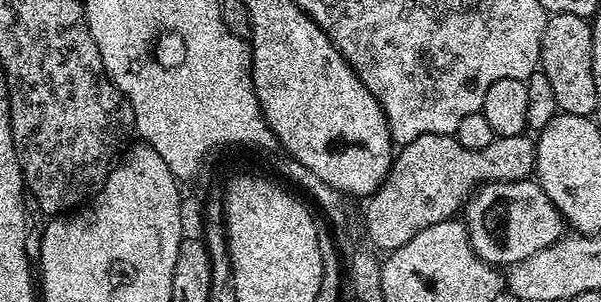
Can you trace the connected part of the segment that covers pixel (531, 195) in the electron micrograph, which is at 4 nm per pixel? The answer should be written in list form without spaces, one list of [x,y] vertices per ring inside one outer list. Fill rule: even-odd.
[[[531,178],[525,181],[487,182],[478,187],[464,205],[463,220],[467,223],[475,254],[501,268],[527,259],[534,252],[555,243],[565,232],[559,210],[538,181]]]

